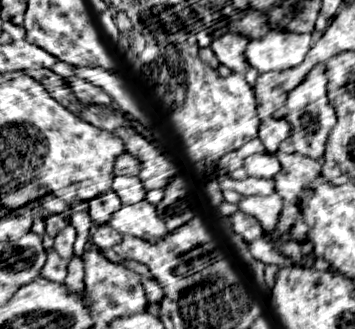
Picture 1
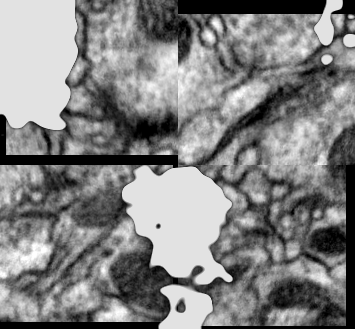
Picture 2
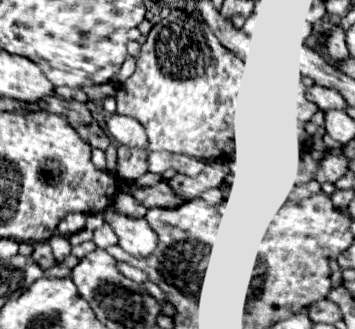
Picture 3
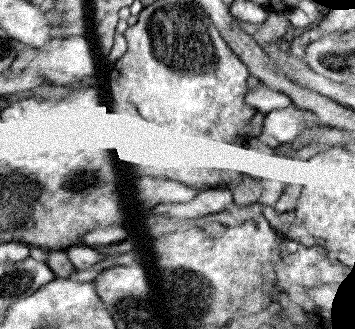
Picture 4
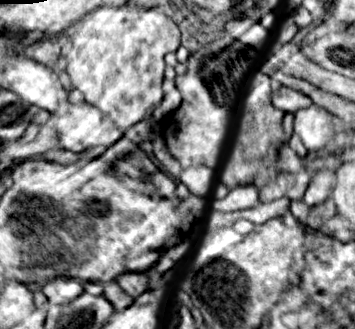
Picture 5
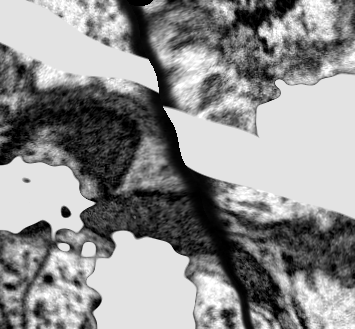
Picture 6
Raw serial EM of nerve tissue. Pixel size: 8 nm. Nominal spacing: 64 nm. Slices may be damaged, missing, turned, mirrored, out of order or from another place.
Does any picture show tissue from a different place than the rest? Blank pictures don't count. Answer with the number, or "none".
6

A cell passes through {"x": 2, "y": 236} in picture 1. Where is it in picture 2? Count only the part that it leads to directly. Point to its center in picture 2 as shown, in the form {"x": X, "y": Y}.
{"x": 338, "y": 216}

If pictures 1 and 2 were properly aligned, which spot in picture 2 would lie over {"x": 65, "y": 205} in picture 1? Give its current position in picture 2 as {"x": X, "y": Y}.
{"x": 297, "y": 190}

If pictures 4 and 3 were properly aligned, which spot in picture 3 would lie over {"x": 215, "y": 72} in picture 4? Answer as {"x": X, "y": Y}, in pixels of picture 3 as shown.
{"x": 217, "y": 72}

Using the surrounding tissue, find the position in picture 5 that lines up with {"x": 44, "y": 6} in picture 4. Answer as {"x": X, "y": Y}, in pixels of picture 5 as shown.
{"x": 48, "y": 66}

